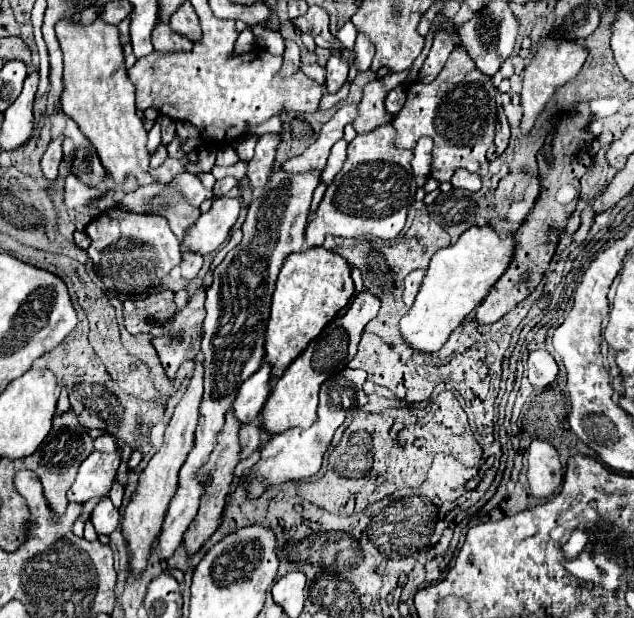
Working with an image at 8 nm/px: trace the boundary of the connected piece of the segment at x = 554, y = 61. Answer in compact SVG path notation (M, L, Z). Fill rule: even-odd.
M544 38L542 40L538 54L524 68L524 80L522 80L522 110L524 110L524 116L522 116L522 124L520 124L522 134L530 134L536 118L544 112L546 104L554 98L554 94L564 84L572 82L580 74L586 56L588 56L588 50L584 50L584 46L578 44L578 42L564 42L564 40L556 40L556 38Z

